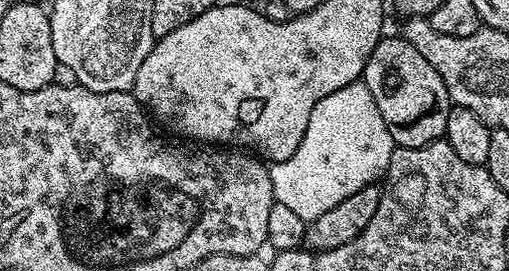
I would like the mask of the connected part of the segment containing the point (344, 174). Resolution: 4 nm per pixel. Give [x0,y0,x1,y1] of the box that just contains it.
[270,81,394,203]

